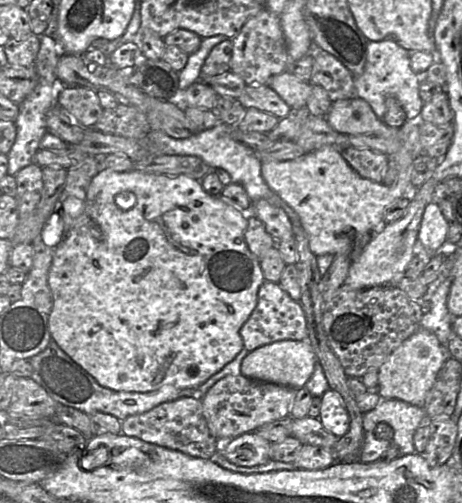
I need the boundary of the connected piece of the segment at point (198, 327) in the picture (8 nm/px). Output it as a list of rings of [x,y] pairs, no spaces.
[[[101,168],[101,170],[92,178],[90,182],[84,201],[83,212],[73,220],[71,229],[67,232],[66,237],[55,250],[55,255],[49,272],[49,287],[53,298],[53,306],[48,318],[51,339],[53,339],[75,363],[77,363],[87,373],[89,373],[97,381],[97,383],[103,387],[115,391],[150,392],[159,390],[163,387],[185,389],[200,386],[211,376],[219,372],[224,366],[234,360],[240,351],[244,348],[243,340],[240,335],[240,329],[255,309],[258,301],[258,291],[260,286],[265,281],[262,269],[260,267],[259,259],[249,250],[245,241],[244,235],[247,226],[248,220],[246,212],[243,212],[239,208],[227,203],[220,196],[212,196],[208,194],[202,188],[200,180],[194,179],[188,175],[164,175],[133,169],[126,172],[116,172],[108,168]]]

